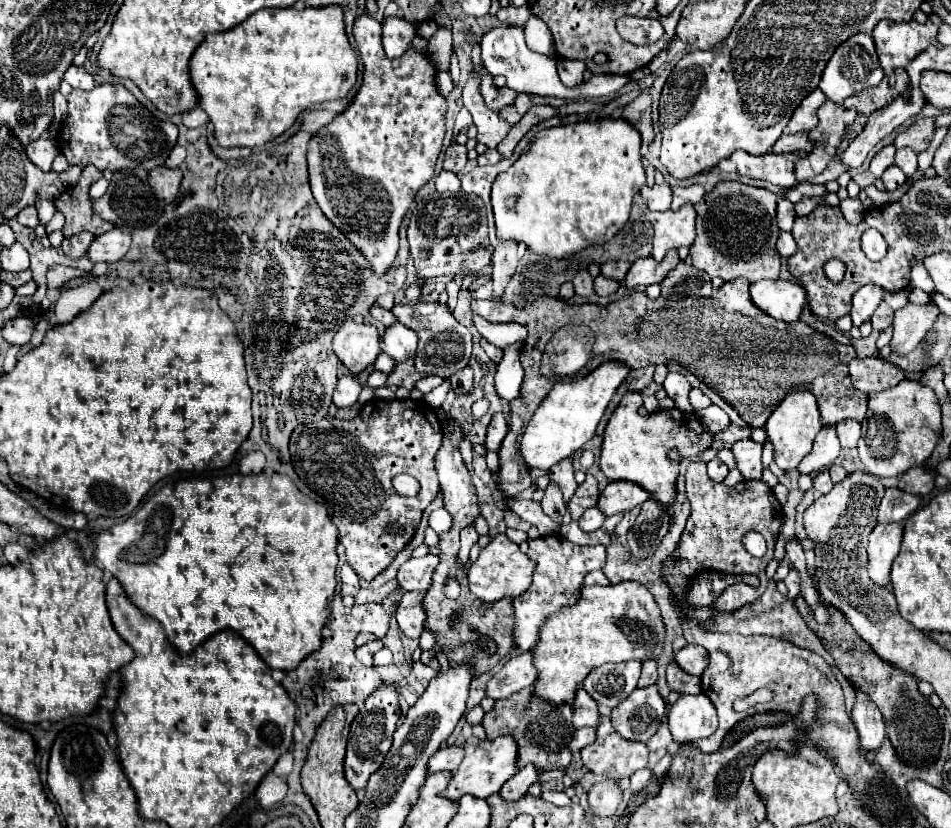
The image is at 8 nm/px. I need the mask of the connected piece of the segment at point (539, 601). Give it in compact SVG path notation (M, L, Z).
M547 535L539 539L529 539L527 557L533 557L537 567L533 573L531 587L519 597L513 599L515 609L515 629L513 629L513 645L517 651L531 651L539 641L539 629L547 621L549 615L559 613L565 605L573 605L581 597L583 577L593 569L603 569L605 565L605 547L579 547L567 541L563 535Z

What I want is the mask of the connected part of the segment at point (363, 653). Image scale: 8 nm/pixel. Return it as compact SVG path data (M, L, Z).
M375 639L375 641L369 641L369 643L363 645L363 647L357 647L355 655L357 655L357 659L359 659L363 665L371 667L371 665L373 665L373 655L375 655L379 649L381 649L381 645L379 645L377 639Z

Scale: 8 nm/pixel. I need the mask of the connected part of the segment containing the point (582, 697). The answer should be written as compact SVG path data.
M577 689L577 697L573 701L575 713L573 713L573 725L575 729L579 727L597 727L601 721L601 713L599 713L599 705L597 701L583 689Z

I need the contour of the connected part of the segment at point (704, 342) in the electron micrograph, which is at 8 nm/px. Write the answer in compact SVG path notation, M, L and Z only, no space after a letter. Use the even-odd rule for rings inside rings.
M733 279L715 289L711 297L697 297L683 301L667 301L663 297L649 299L645 293L633 293L629 297L609 303L607 307L589 303L569 305L563 299L539 297L533 305L527 305L527 309L515 309L513 305L505 305L501 301L473 299L471 301L473 313L479 313L489 323L517 321L525 325L529 331L525 345L519 353L521 365L525 369L521 395L509 403L511 405L509 433L499 449L501 471L497 489L505 497L513 497L529 489L534 483L529 475L529 467L519 453L519 435L523 433L535 409L539 407L539 401L543 401L543 397L551 389L551 385L547 385L547 379L541 377L539 373L539 361L549 337L563 325L587 325L597 335L591 359L583 369L583 373L589 373L597 365L611 359L625 361L631 369L647 365L665 365L665 361L669 361L689 369L699 381L709 385L723 399L727 399L727 369L735 369L735 365L739 365L739 369L743 369L743 365L763 365L763 357L767 357L767 345L775 345L775 353L783 353L783 361L787 361L787 357L827 357L831 365L823 369L823 413L819 409L823 426L836 425L849 417L861 421L867 411L867 395L851 385L847 363L839 359L837 349L839 345L827 335L823 335L823 341L819 341L819 337L811 337L811 333L779 333L779 337L771 337L771 329L807 329L807 323L775 321L767 313L759 311L751 301L749 285L751 283L747 279Z

